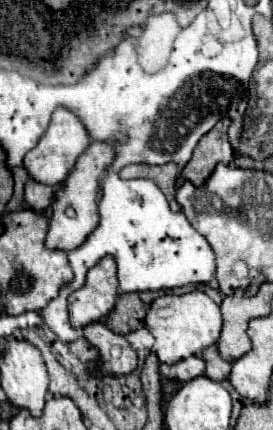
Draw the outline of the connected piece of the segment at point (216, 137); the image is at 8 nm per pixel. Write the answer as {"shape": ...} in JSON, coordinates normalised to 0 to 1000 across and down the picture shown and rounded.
{"shape":[[[835,277],[791,286],[791,295],[725,328],[703,370],[667,393],[667,412],[689,416],[711,435],[740,435],[799,379],[835,384],[857,370],[857,347],[828,309],[835,291]]]}

